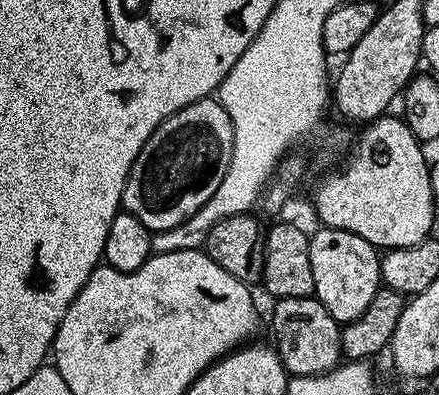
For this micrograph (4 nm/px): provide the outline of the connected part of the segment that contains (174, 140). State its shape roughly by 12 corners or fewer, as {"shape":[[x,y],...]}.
{"shape":[[215,97],[138,152],[122,206],[150,231],[185,222],[230,168]]}

